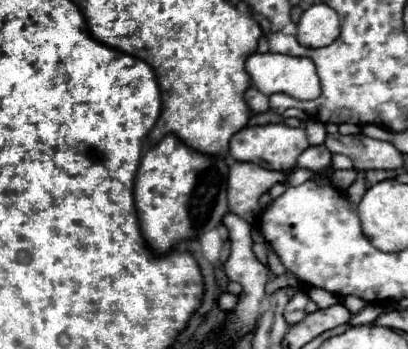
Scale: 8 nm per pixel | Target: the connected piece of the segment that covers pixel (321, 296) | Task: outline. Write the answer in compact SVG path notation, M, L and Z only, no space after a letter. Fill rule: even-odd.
M316 287L308 291L308 297L310 297L320 309L324 309L324 307L328 307L328 305L334 305L334 303L338 301L338 297L336 297L334 293L328 293L328 291L316 289Z

